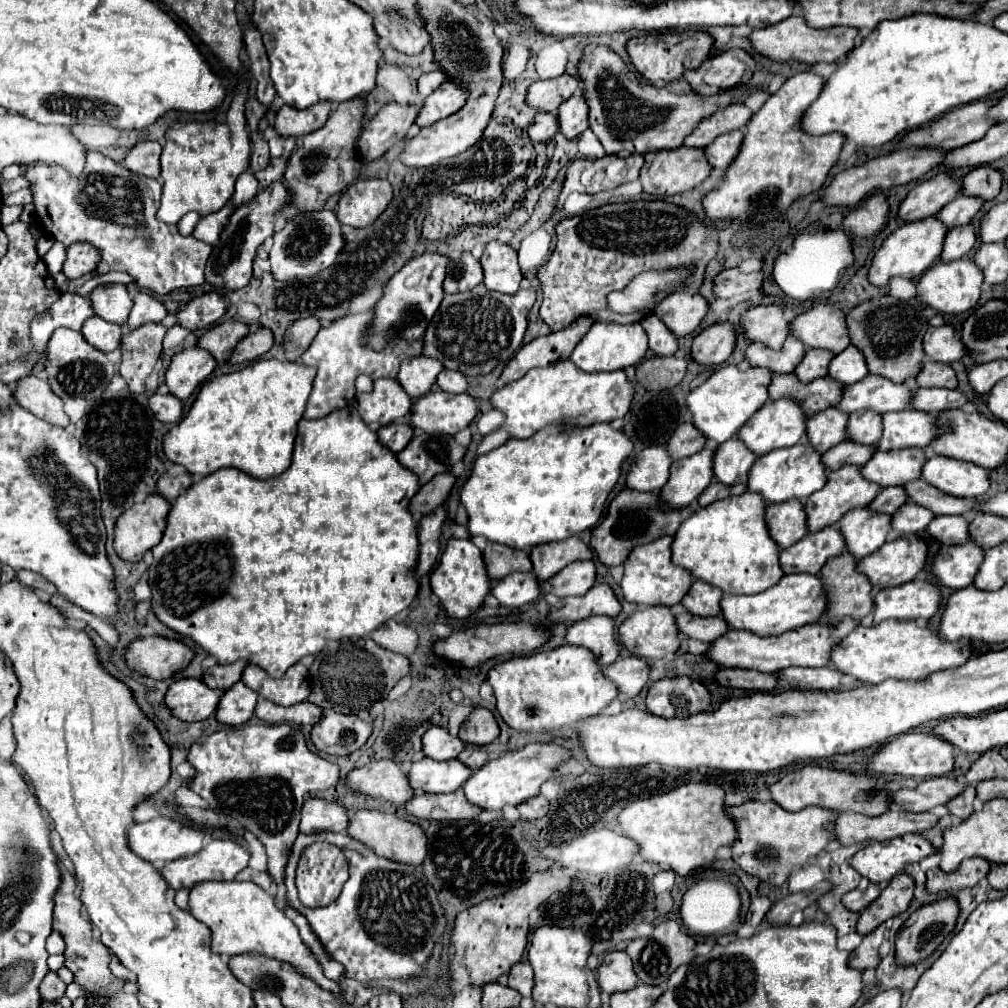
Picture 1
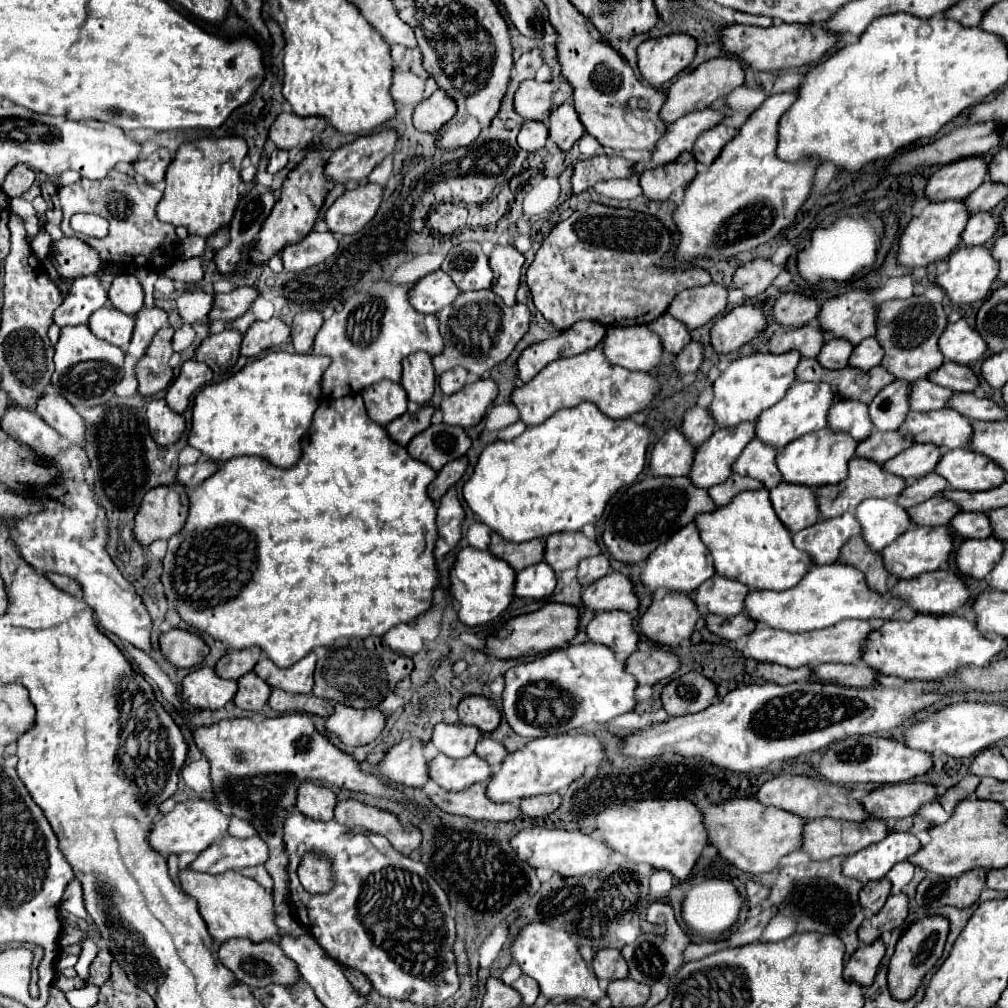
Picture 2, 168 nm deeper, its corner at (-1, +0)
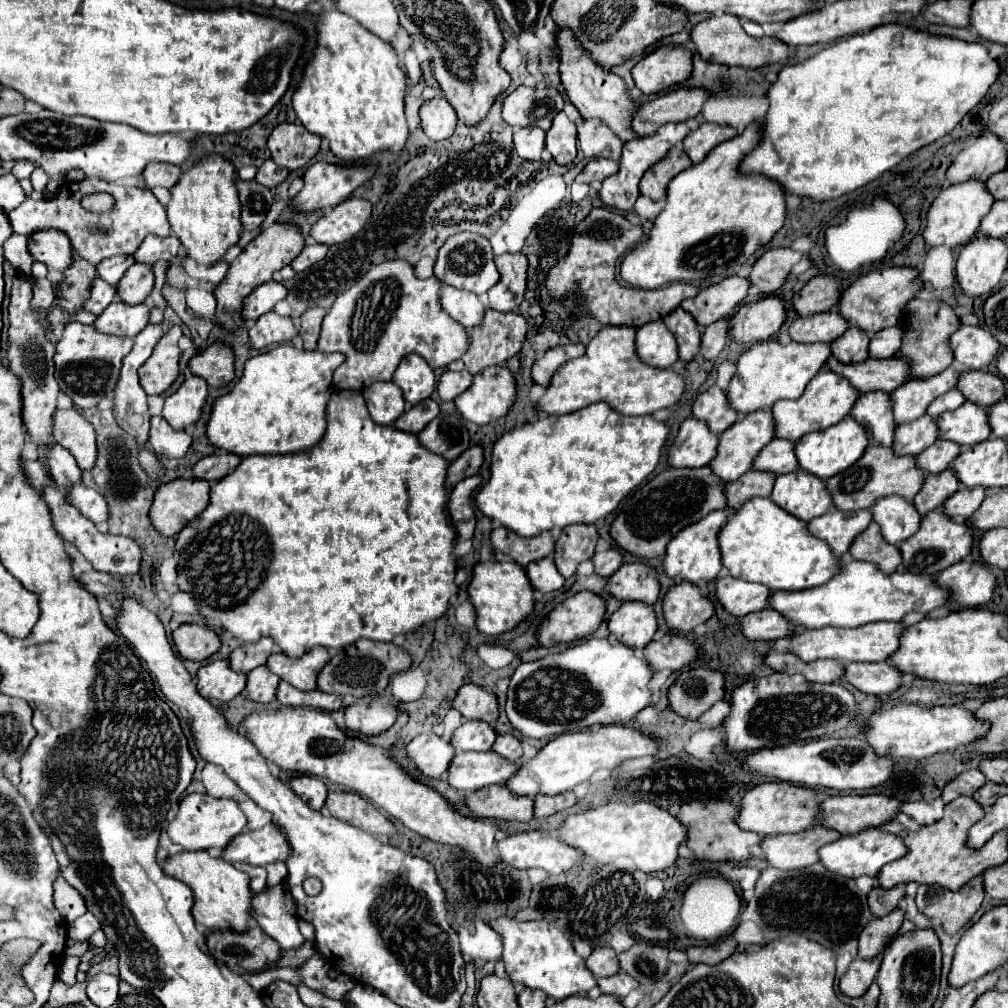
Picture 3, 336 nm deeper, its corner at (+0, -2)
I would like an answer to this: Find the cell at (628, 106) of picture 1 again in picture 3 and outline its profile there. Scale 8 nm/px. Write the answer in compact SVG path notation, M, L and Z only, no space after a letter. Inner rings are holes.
M558 28L554 32L556 38L556 46L558 46L558 60L560 60L560 78L566 90L568 100L572 100L572 104L576 106L576 110L580 112L580 116L584 120L588 118L598 118L600 122L604 122L622 142L630 142L630 140L638 140L640 136L632 130L632 118L638 112L640 104L634 102L626 90L626 82L602 68L580 44L580 40L574 36L574 32L570 28Z

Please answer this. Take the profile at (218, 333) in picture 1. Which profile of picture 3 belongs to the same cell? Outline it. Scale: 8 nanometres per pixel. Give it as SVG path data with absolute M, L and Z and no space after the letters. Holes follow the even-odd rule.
M214 342L188 362L192 374L208 380L210 386L224 386L234 378L234 352L226 342Z

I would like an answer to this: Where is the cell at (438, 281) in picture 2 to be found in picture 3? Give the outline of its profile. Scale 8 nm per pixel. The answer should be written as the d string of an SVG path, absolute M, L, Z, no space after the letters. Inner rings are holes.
M442 284L440 308L446 314L450 314L456 322L460 322L464 326L474 326L474 324L480 324L484 310L486 310L486 304L482 304L482 300L472 292Z

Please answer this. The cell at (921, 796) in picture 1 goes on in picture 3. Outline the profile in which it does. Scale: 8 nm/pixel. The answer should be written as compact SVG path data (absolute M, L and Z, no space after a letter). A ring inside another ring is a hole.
M884 794L868 796L830 796L822 802L822 826L838 830L842 836L890 822L904 802Z

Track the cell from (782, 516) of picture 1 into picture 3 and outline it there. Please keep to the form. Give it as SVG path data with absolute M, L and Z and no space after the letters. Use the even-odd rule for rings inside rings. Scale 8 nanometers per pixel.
M802 468L778 476L770 498L782 510L786 510L802 522L810 522L812 518L826 514L832 504L824 482L816 476L806 476Z

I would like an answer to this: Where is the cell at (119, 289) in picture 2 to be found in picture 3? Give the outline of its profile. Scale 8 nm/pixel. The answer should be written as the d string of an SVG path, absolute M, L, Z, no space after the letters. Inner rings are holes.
M136 262L122 276L120 284L116 286L116 292L124 304L142 304L148 298L152 286L154 286L152 266Z

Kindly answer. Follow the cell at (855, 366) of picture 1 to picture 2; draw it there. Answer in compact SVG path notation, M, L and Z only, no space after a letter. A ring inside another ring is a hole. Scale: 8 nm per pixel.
M871 336L871 338L867 338L867 340L863 340L861 344L855 346L855 350L853 350L851 358L849 358L849 366L861 368L861 370L871 370L873 366L881 364L883 354L885 352L883 352L881 344L877 342L875 336Z

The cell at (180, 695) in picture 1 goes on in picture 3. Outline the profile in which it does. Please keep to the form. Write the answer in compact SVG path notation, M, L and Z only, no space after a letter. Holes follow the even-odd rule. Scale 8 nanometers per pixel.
M228 660L208 662L196 672L196 686L206 700L230 702L244 690L246 674L232 672Z

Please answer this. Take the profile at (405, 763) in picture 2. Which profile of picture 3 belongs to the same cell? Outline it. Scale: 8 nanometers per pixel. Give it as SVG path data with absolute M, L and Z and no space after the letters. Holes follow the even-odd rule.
M418 734L404 750L424 778L440 778L454 756L454 748L436 734Z

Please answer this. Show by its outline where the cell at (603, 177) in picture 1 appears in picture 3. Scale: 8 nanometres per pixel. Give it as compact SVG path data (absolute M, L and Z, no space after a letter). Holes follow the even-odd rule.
M596 158L584 166L584 170L576 176L576 182L584 182L584 184L590 184L594 180L602 182L608 176L612 176L614 172L618 172L618 162L606 160L606 158Z

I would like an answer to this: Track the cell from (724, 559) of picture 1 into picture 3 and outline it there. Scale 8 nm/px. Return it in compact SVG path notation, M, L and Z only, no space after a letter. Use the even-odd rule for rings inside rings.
M750 498L742 504L718 532L718 546L722 554L722 566L730 570L734 578L758 582L770 590L804 590L824 580L830 580L838 572L838 560L822 544L806 532L802 520L786 516L770 498Z

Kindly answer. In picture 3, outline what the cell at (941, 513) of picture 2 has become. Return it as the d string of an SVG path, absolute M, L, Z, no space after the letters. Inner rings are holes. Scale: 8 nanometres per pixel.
M960 486L942 506L942 514L948 518L964 518L964 522L978 510L984 500L984 488L966 488Z

